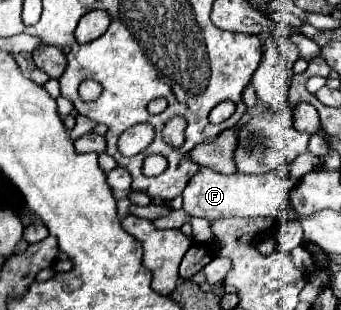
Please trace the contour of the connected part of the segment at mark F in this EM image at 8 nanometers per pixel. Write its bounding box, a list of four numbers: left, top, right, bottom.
[182,152,320,220]

